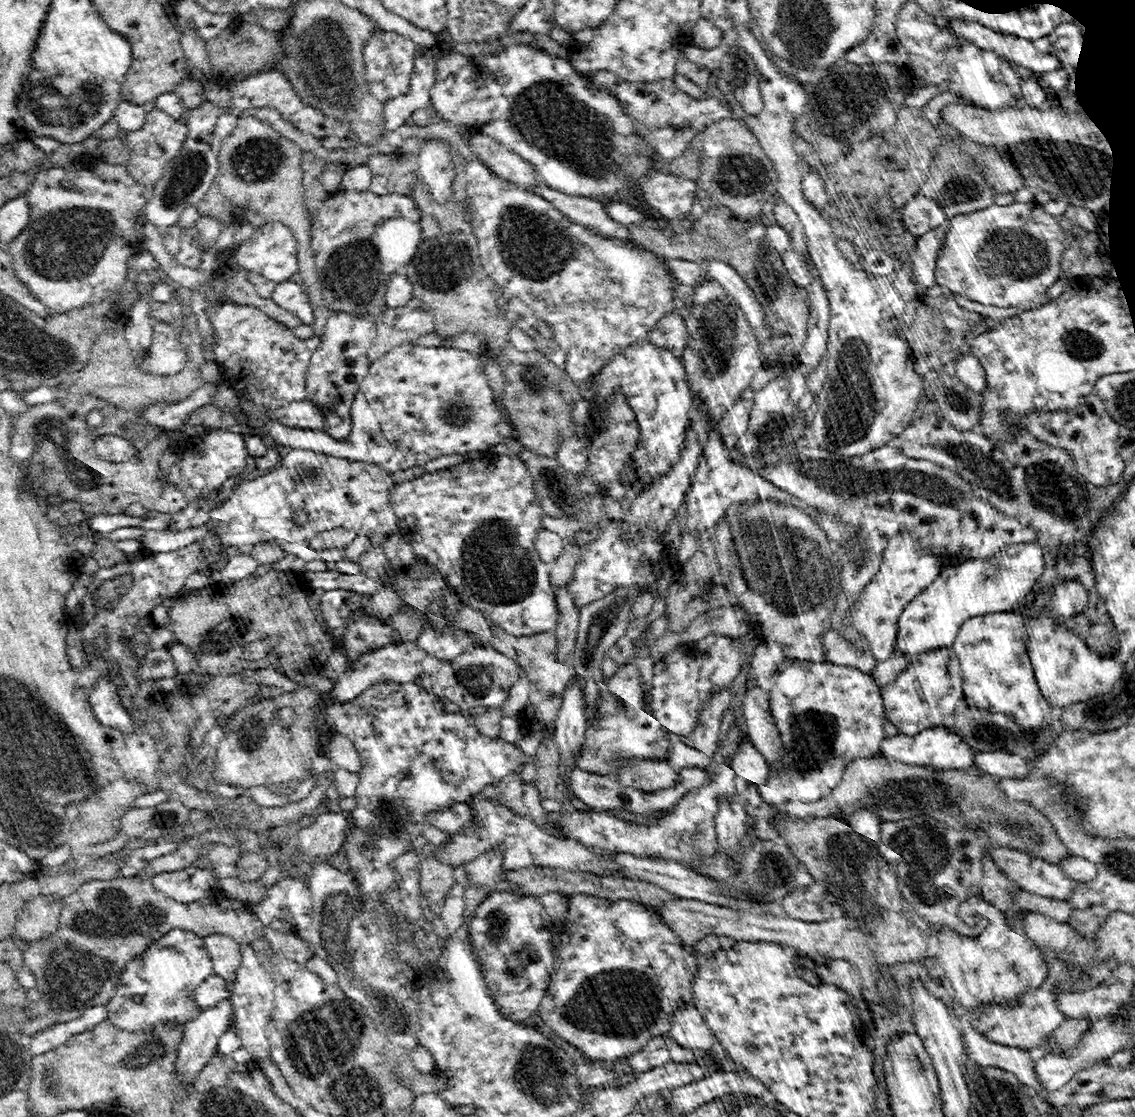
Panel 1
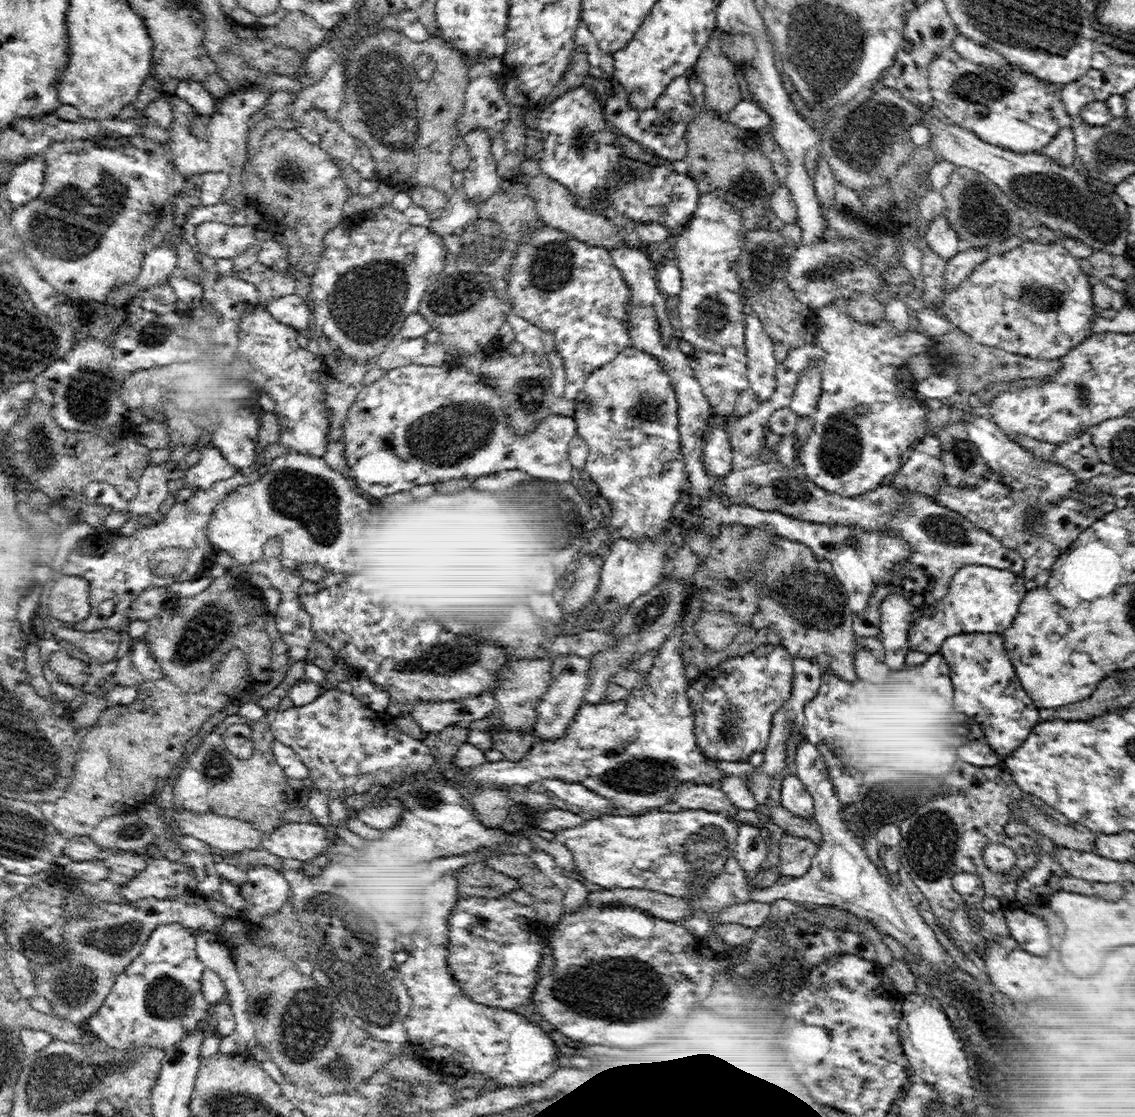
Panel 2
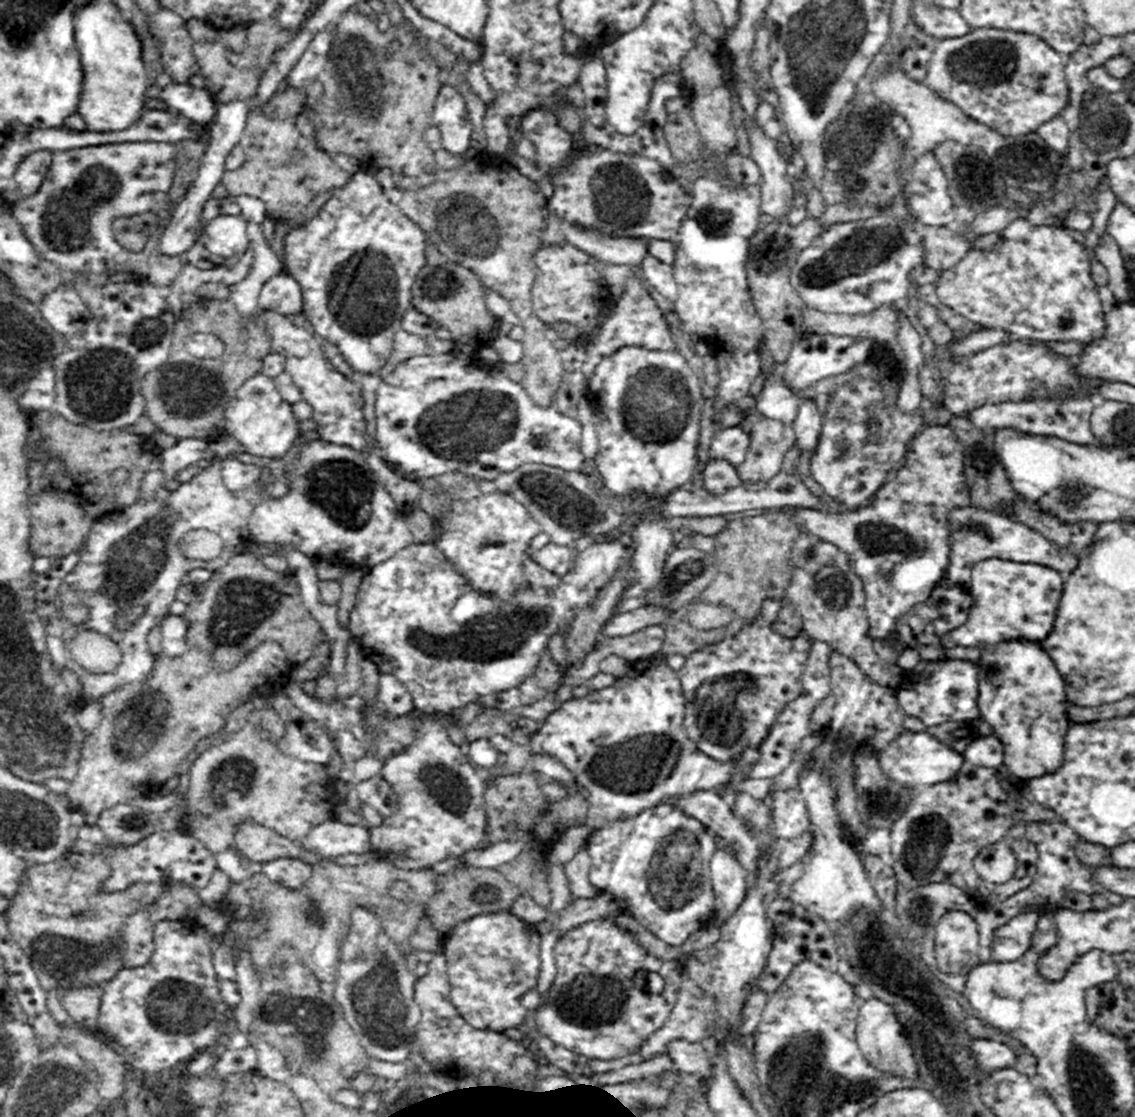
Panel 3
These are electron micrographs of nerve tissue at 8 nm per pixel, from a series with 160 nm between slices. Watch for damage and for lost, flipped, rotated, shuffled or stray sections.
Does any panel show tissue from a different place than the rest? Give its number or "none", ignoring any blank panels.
none

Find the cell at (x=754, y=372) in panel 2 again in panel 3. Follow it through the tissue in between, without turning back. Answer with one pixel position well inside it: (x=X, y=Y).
(x=778, y=402)

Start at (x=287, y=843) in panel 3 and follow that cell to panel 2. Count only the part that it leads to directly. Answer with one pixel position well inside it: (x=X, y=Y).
(x=228, y=835)

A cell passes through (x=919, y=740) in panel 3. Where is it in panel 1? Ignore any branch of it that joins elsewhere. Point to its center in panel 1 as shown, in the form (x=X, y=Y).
(x=940, y=747)

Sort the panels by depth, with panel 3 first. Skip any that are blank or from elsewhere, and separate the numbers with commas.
3, 2, 1

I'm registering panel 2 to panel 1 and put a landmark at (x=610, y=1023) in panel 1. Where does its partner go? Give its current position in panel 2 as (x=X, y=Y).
(x=607, y=1006)

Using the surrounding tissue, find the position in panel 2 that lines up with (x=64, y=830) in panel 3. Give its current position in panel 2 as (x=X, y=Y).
(x=47, y=839)

